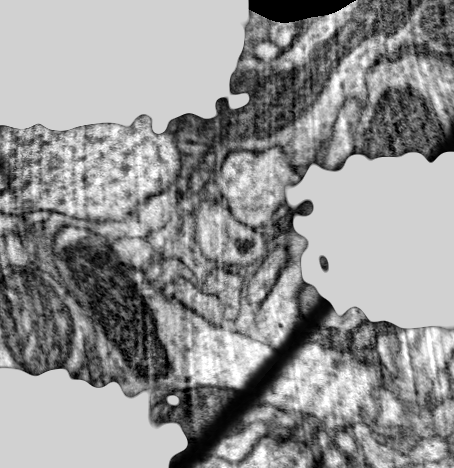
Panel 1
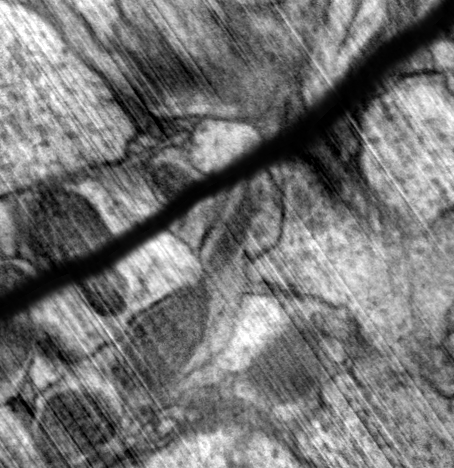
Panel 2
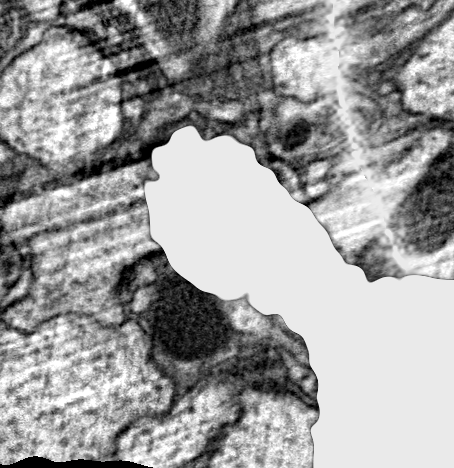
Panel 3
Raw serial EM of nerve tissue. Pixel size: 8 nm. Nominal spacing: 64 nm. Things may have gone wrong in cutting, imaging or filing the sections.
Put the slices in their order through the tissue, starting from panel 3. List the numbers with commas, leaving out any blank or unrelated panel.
3, 2, 1

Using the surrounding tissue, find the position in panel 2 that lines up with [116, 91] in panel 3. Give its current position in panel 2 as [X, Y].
[365, 129]

